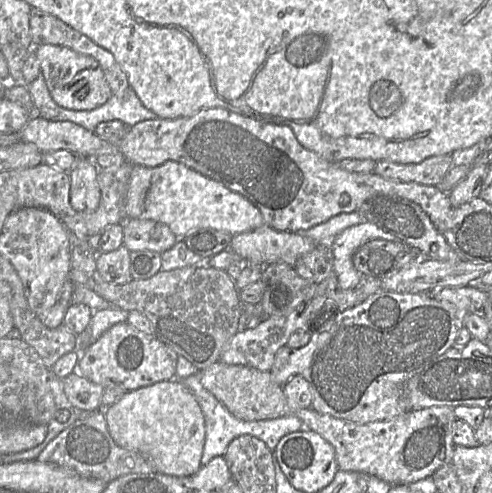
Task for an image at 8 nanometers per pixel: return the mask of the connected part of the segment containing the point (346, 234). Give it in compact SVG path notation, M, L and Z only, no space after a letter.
M363 222L346 228L339 233L332 242L327 242L331 245L333 253L333 271L337 276L338 288L347 290L356 287L362 275L353 265L353 255L366 242L373 239L385 239L391 241L399 241L397 237L391 233L385 232L373 223Z

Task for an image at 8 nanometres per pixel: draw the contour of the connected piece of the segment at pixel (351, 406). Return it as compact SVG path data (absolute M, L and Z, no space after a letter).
M379 290L363 302L337 314L333 320L329 320L322 327L313 329L311 339L307 345L298 349L292 349L286 345L279 348L269 373L272 380L280 386L283 386L293 375L301 375L304 377L311 386L313 394L312 409L321 414L328 414L335 418L341 418L356 423L368 423L390 419L407 412L404 406L404 389L406 382L421 366L435 357L442 355L453 346L457 333L464 326L464 319L468 314L470 313L466 309L460 308L445 300L438 300L433 297L430 292L397 293Z

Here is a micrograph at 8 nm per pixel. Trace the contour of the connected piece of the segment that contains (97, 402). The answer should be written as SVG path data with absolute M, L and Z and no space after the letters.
M73 372L63 379L63 390L71 405L78 409L85 411L102 409L101 397L105 388L91 382L79 372Z

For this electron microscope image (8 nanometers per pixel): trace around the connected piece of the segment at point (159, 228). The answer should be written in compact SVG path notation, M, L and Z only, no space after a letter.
M127 218L121 224L123 245L129 251L151 250L162 253L182 240L167 225L154 220Z

